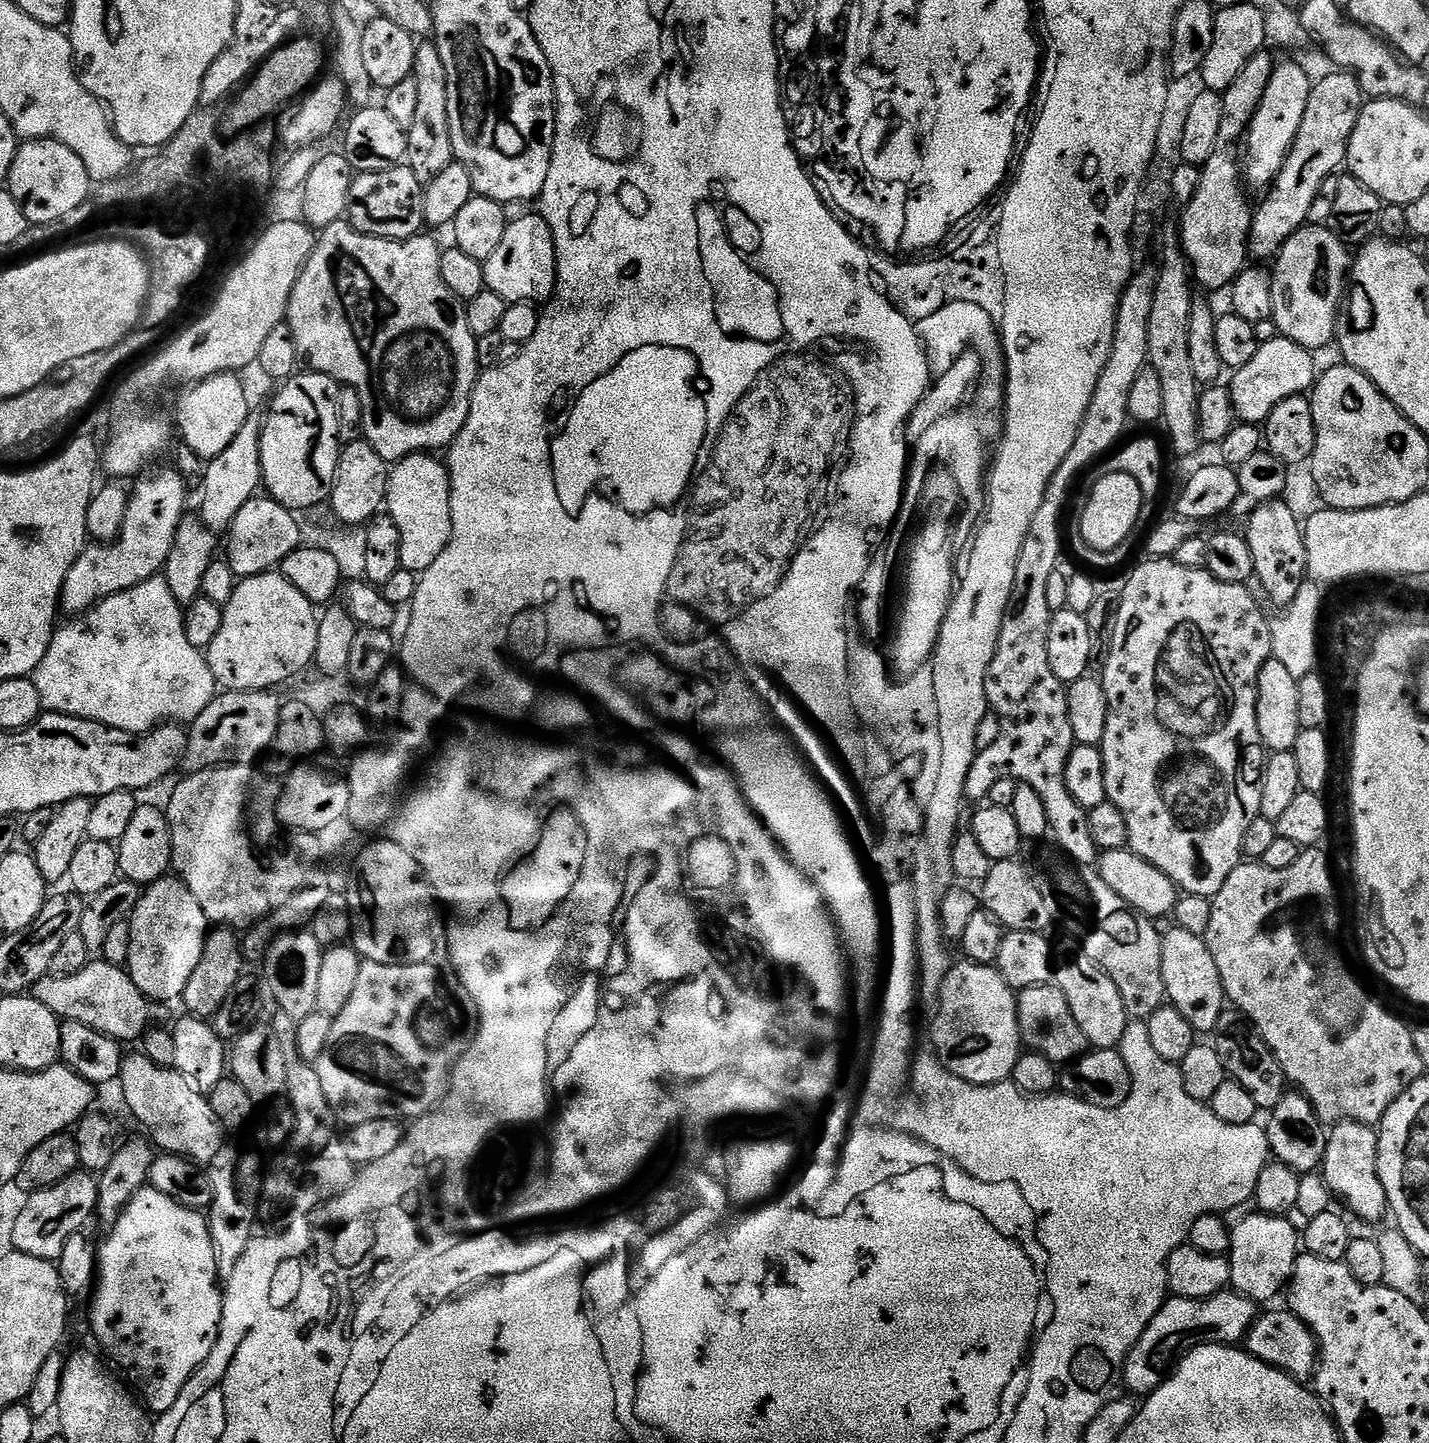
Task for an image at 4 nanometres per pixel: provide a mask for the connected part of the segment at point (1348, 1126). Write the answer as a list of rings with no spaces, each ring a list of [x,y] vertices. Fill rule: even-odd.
[[[1346,1120],[1331,1129],[1326,1158],[1322,1165],[1324,1180],[1334,1195],[1341,1196],[1348,1203],[1349,1210],[1354,1214],[1352,1216],[1361,1221],[1379,1222],[1390,1212],[1386,1190],[1380,1181],[1379,1153],[1380,1138],[1373,1125]]]

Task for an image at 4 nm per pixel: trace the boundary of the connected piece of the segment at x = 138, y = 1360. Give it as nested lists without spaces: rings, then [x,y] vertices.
[[[145,1186],[136,1191],[134,1198],[130,1198],[130,1202],[121,1210],[120,1217],[115,1224],[111,1225],[109,1232],[112,1233],[101,1244],[98,1244],[98,1259],[94,1275],[96,1297],[92,1300],[92,1332],[96,1335],[97,1342],[100,1343],[101,1349],[99,1348],[99,1351],[106,1357],[107,1363],[117,1373],[120,1371],[140,1391],[140,1394],[138,1393],[139,1399],[149,1413],[159,1414],[170,1410],[170,1406],[174,1406],[174,1402],[178,1402],[178,1394],[182,1394],[186,1382],[190,1382],[190,1378],[204,1365],[206,1358],[210,1358],[220,1333],[224,1297],[221,1283],[216,1274],[216,1259],[214,1258],[208,1222],[203,1211],[182,1207],[156,1188]]]

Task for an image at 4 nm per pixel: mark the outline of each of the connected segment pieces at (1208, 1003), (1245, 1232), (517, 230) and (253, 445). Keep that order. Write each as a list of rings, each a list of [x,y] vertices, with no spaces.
[[[1179,926],[1173,929],[1173,932],[1169,931],[1166,936],[1166,975],[1171,1003],[1190,1020],[1197,1033],[1212,1032],[1219,1026],[1220,1015],[1224,1012],[1224,1004],[1226,1005],[1224,982],[1220,977],[1220,966],[1216,961],[1216,954],[1212,951],[1209,941],[1201,933],[1191,932]]]
[[[1248,1216],[1240,1225],[1232,1228],[1231,1287],[1241,1296],[1263,1302],[1272,1300],[1280,1291],[1289,1287],[1296,1261],[1302,1255],[1302,1236],[1291,1224],[1291,1219],[1283,1216]]]
[[[539,214],[520,216],[517,220],[515,217],[506,234],[502,234],[498,250],[494,250],[483,265],[487,291],[498,294],[503,300],[547,301],[556,291],[556,247],[550,226]]]
[[[250,418],[238,430],[234,442],[222,450],[222,454],[211,457],[207,461],[208,469],[200,480],[200,521],[206,525],[213,534],[227,533],[232,524],[234,514],[238,512],[246,501],[257,495],[261,487],[260,479],[260,426],[261,421]]]

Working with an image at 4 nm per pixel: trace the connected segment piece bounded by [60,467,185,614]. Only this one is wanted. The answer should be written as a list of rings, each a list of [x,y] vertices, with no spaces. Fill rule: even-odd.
[[[151,468],[141,471],[135,481],[137,484],[130,488],[126,518],[122,522],[119,535],[115,537],[114,542],[89,543],[80,549],[79,556],[70,566],[64,579],[64,585],[60,587],[60,608],[63,611],[72,612],[68,614],[82,614],[97,601],[105,600],[107,596],[113,596],[116,592],[125,592],[126,589],[149,580],[151,576],[163,573],[172,549],[172,538],[176,535],[176,525],[185,511],[185,509],[183,510],[184,480],[172,468]]]

